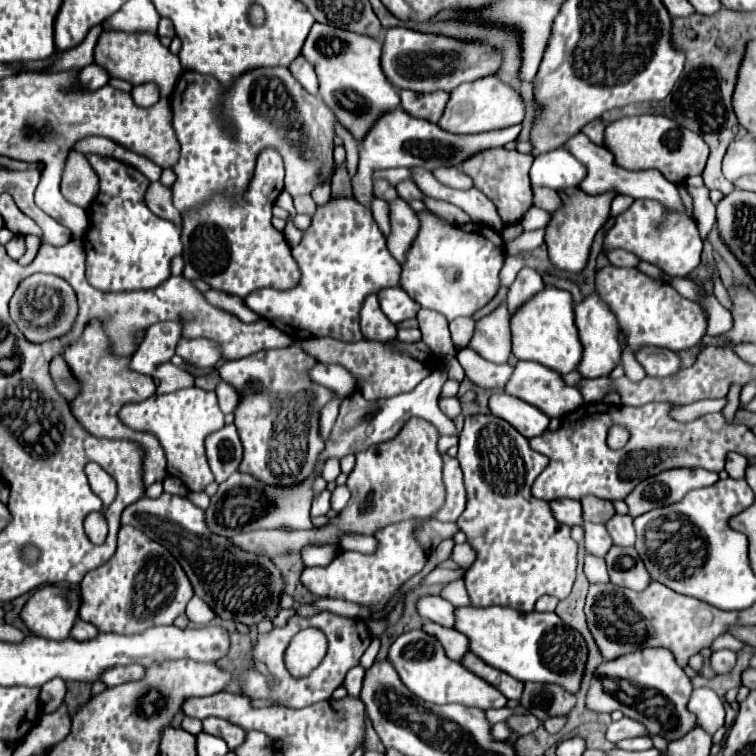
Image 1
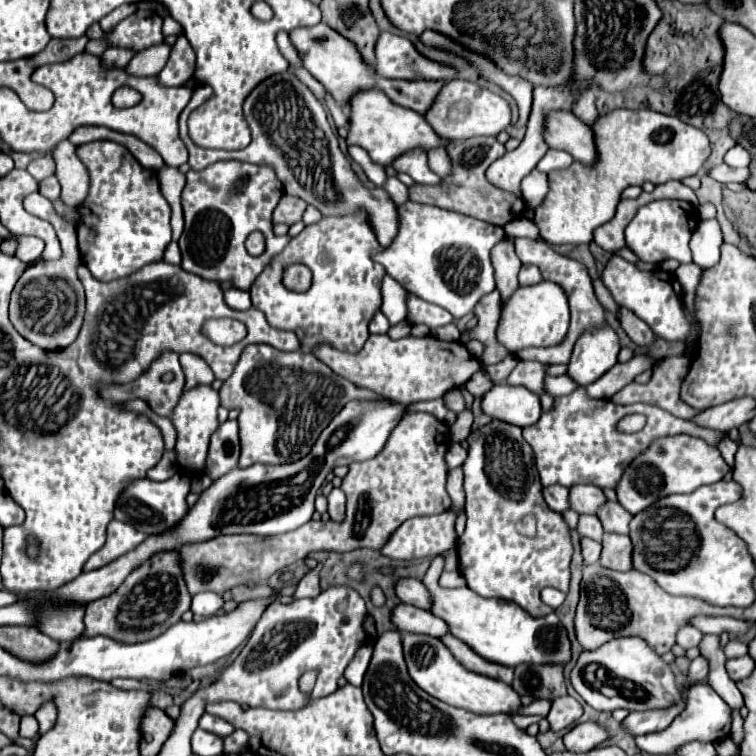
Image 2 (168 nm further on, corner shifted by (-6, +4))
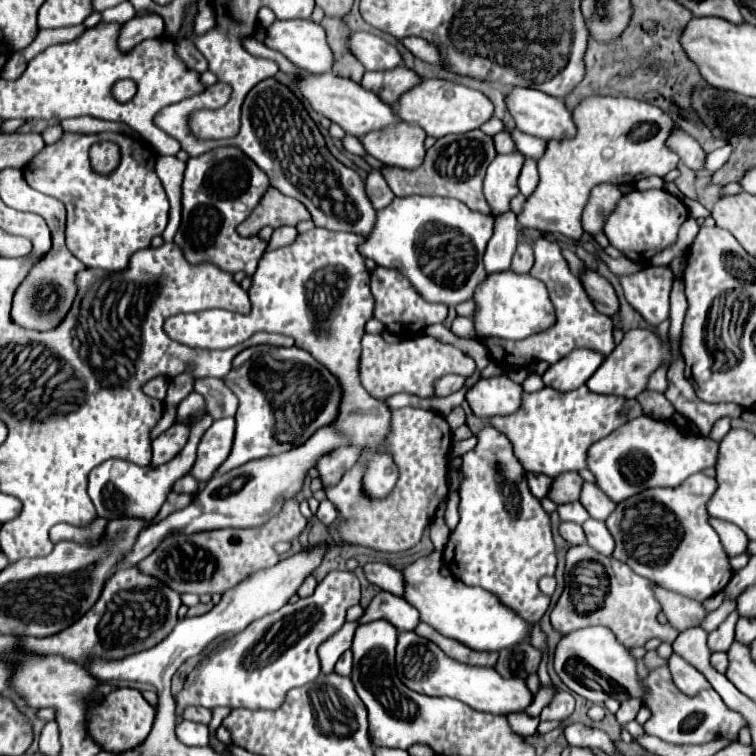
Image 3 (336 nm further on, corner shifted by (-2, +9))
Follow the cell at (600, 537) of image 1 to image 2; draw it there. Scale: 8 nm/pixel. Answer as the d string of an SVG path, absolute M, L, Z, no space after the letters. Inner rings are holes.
M581 514L579 516L579 534L587 536L587 538L593 538L593 540L601 540L603 526L601 526L599 518L591 516L591 514Z

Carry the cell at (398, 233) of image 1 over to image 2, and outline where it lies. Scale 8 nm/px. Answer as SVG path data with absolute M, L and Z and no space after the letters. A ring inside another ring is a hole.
M283 72L263 80L245 100L245 116L251 128L251 144L243 150L227 152L227 150L207 150L199 148L187 134L187 116L191 110L199 108L213 94L210 86L197 86L193 90L193 98L189 106L179 116L179 136L189 150L189 166L193 170L203 170L217 160L239 160L259 166L271 166L277 178L283 182L285 192L305 200L315 206L321 216L345 216L365 212L371 230L375 232L379 244L385 248L395 238L397 230L397 206L391 202L389 194L383 188L365 186L357 174L351 170L349 160L339 150L337 138L327 122L327 112L323 104L313 96L313 92L301 84L293 74Z

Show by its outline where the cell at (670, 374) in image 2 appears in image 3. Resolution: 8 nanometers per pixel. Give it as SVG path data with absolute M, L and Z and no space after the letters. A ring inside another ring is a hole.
M641 391L637 397L639 405L643 407L643 413L655 419L671 419L675 409L671 405L671 401L667 401L667 397L659 391Z

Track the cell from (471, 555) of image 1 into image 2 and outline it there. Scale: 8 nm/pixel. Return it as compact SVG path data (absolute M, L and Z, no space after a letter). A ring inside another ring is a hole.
M437 556L423 576L423 584L431 596L431 614L445 620L449 632L463 640L471 650L479 656L487 658L489 662L499 662L503 666L517 666L519 662L533 662L533 664L547 664L559 662L565 664L571 658L571 644L567 638L565 628L559 624L555 614L533 618L515 602L483 598L469 588L441 588L439 574L443 570L443 558Z

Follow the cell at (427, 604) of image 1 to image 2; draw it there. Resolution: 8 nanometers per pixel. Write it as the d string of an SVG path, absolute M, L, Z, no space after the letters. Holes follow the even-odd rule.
M399 578L395 582L395 594L403 604L411 604L423 610L431 608L431 598L427 594L427 588L421 584L421 580L415 578Z

